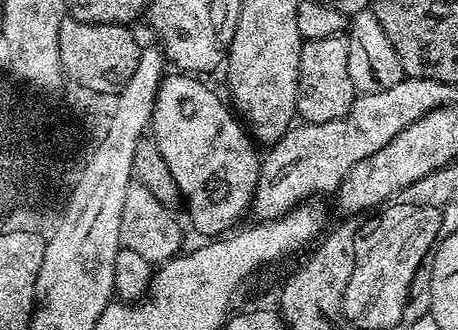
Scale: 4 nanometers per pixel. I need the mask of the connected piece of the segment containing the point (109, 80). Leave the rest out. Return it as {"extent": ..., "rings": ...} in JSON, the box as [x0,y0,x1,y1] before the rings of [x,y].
{"extent":[58,16,141,93],"rings":[[[64,16],[58,28],[58,53],[65,79],[100,93],[118,93],[138,68],[141,46],[128,26],[75,22]]]}

